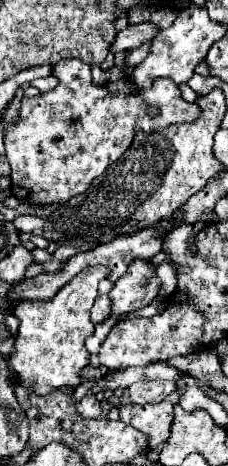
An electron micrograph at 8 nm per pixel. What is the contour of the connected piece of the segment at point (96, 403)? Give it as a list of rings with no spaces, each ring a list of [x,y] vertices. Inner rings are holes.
[[[86,395],[78,401],[78,411],[80,415],[86,415],[90,419],[98,419],[102,415],[102,407],[100,407],[100,399],[96,395]]]

